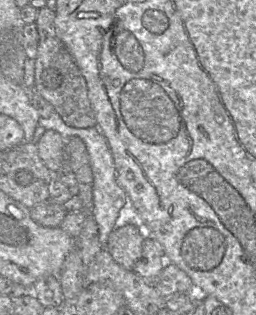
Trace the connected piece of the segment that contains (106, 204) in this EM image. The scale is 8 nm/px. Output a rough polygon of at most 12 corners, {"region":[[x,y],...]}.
{"region":[[55,111],[38,125],[84,141],[94,177],[93,216],[105,248],[127,194],[97,126],[67,125]]}

